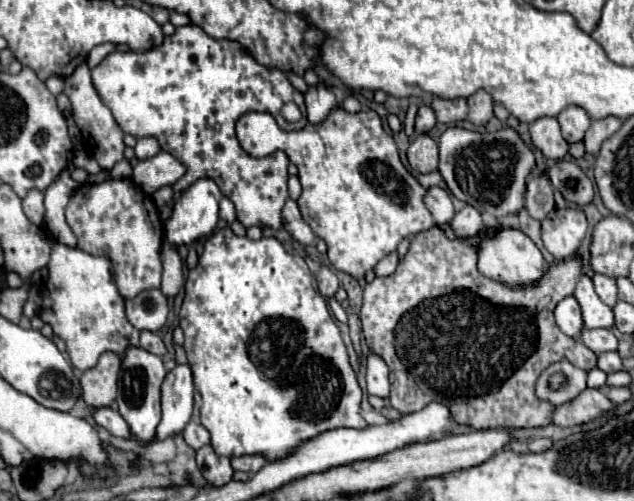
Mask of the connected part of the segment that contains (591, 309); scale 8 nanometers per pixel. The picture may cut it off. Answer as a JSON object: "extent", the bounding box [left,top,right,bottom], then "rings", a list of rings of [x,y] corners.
{"extent":[574,276,614,328],"rings":[[[582,276],[576,284],[574,296],[582,308],[582,318],[586,328],[612,328],[614,324],[614,312],[610,306],[606,306],[598,294],[594,292],[592,278]]]}

